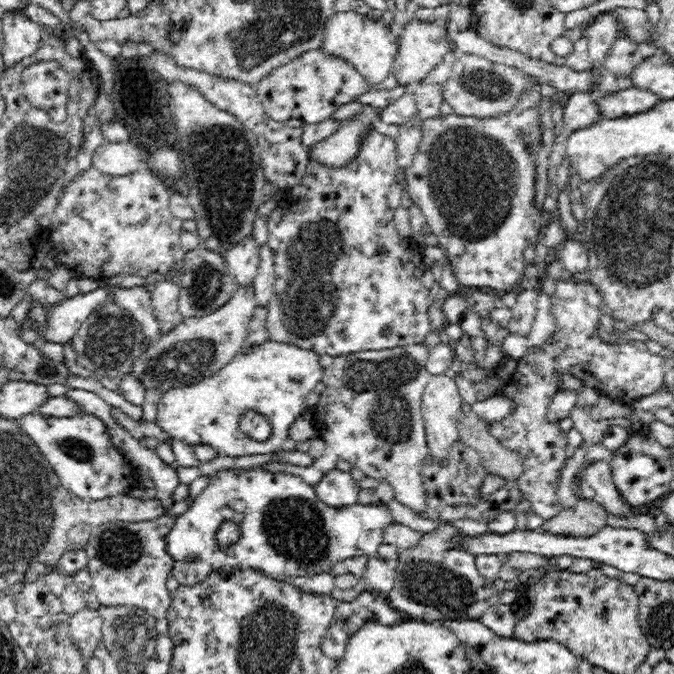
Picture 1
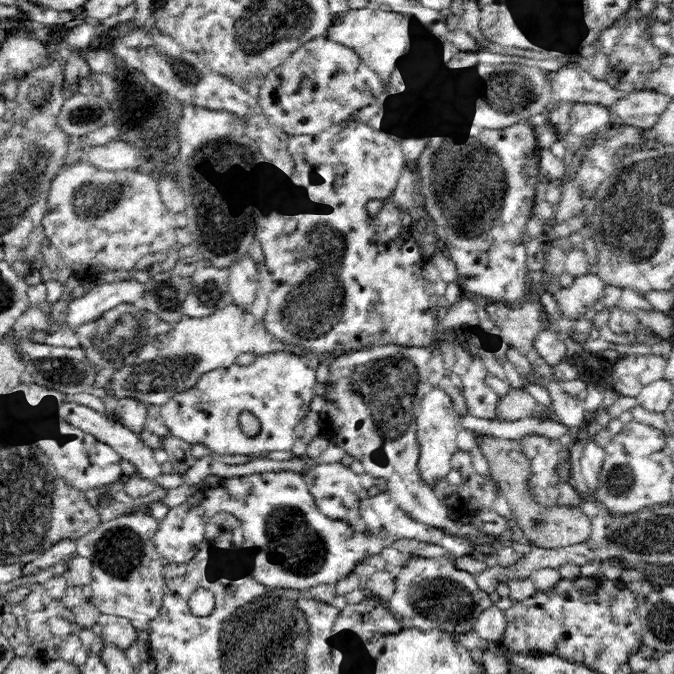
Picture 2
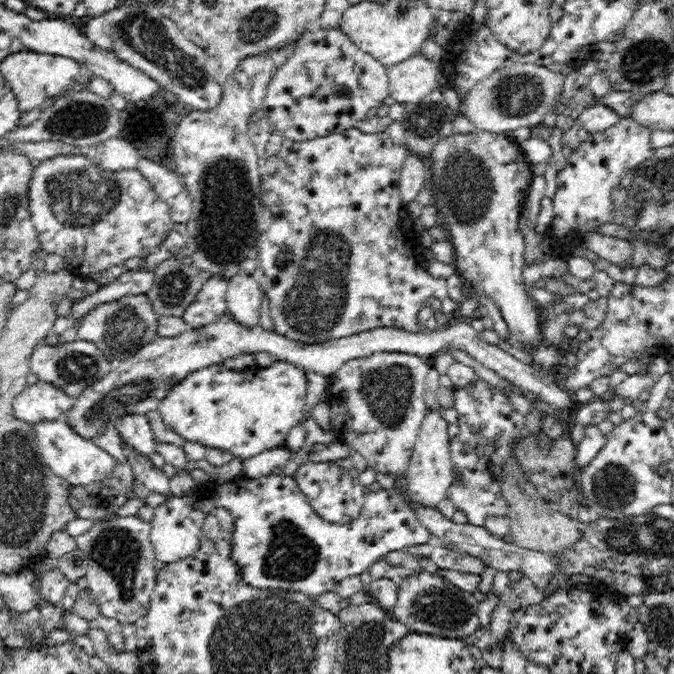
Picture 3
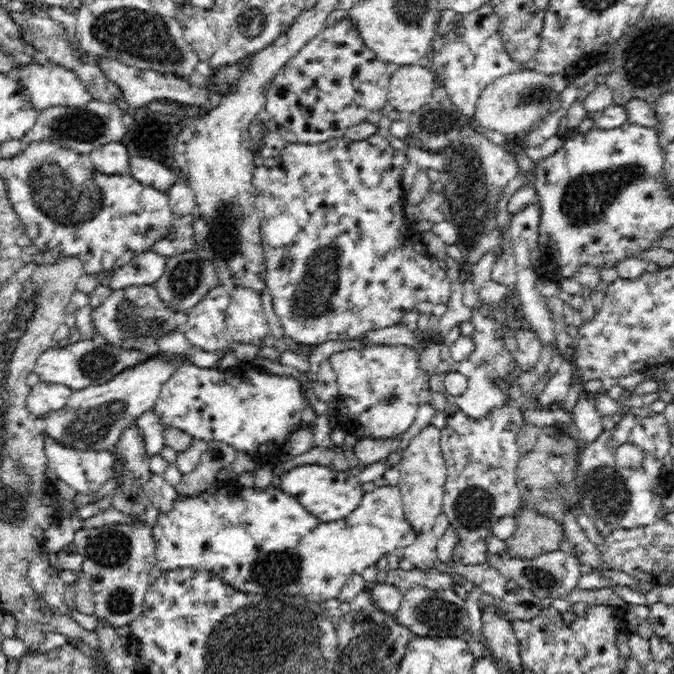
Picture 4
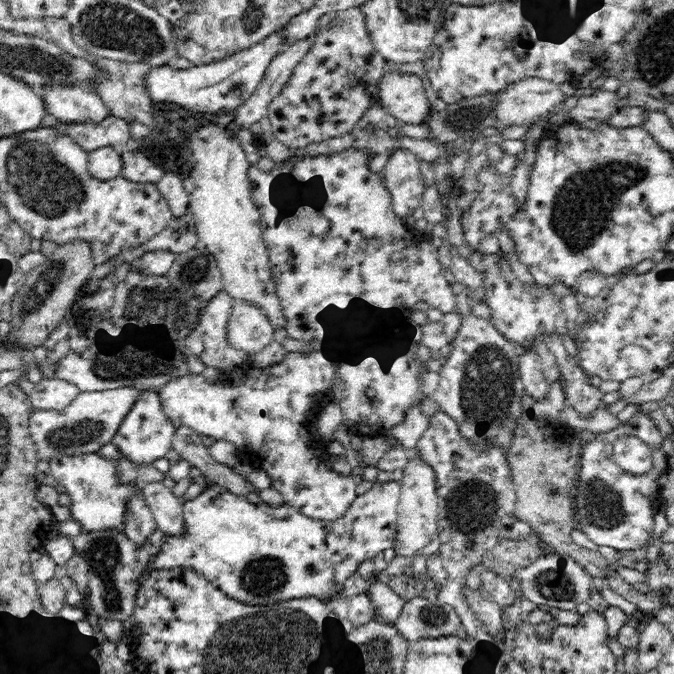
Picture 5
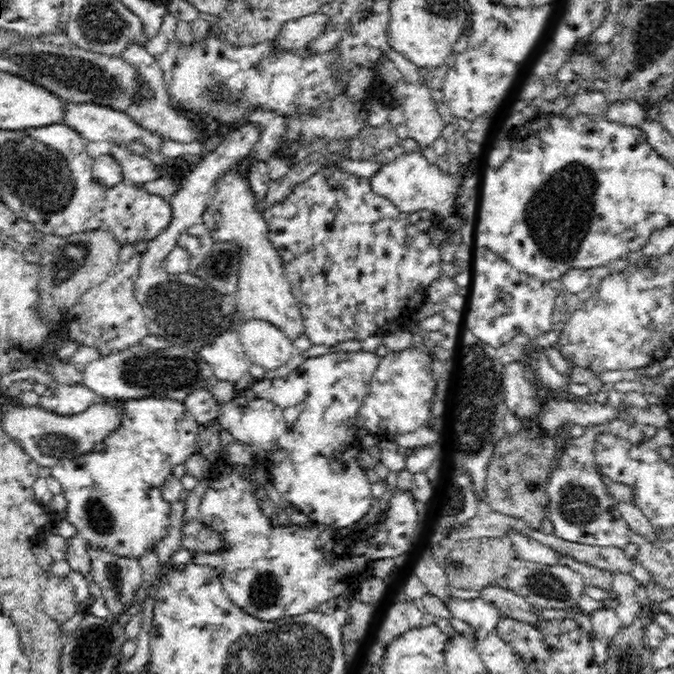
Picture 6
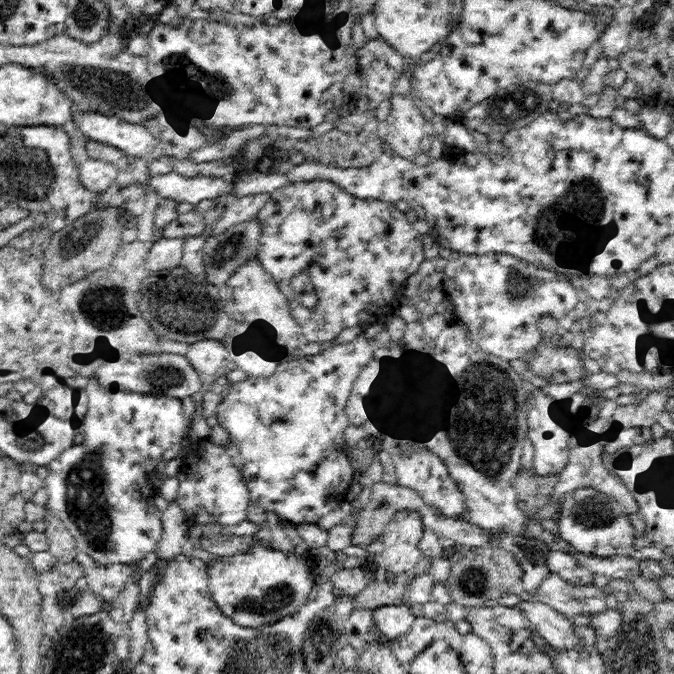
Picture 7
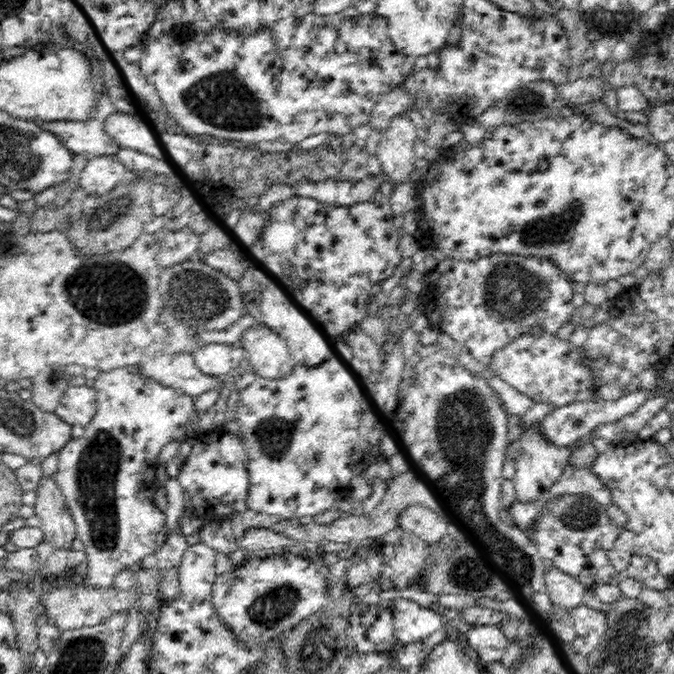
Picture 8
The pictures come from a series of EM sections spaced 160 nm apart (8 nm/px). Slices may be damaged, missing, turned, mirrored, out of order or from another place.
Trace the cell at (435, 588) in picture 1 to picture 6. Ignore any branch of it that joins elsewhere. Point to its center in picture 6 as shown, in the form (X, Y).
(402, 617)

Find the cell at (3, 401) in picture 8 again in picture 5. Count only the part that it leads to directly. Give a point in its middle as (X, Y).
(92, 420)

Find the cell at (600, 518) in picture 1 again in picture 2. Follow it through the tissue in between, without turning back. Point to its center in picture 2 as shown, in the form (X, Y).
(555, 527)

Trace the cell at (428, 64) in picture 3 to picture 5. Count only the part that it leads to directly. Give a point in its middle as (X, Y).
(403, 95)

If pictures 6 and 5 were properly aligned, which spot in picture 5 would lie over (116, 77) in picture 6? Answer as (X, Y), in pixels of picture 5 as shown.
(109, 75)

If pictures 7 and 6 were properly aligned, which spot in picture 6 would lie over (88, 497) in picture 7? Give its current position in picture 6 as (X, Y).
(97, 500)

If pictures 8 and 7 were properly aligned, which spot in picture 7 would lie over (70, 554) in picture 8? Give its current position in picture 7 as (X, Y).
(65, 557)

